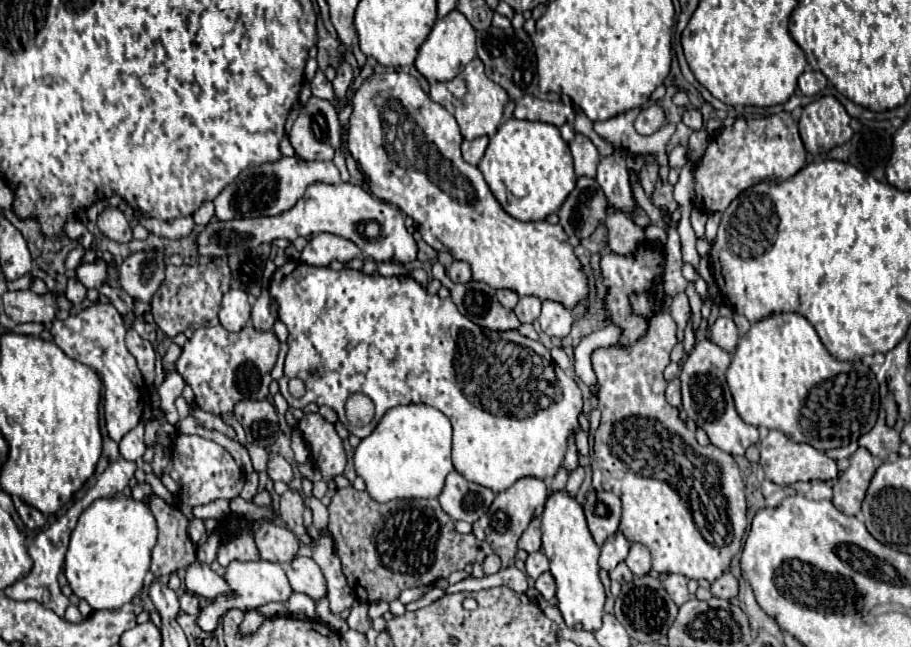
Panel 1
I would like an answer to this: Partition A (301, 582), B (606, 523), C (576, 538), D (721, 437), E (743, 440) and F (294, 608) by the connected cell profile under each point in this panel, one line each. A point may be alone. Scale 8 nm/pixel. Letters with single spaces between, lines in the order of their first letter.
A
B
C
D E
F

